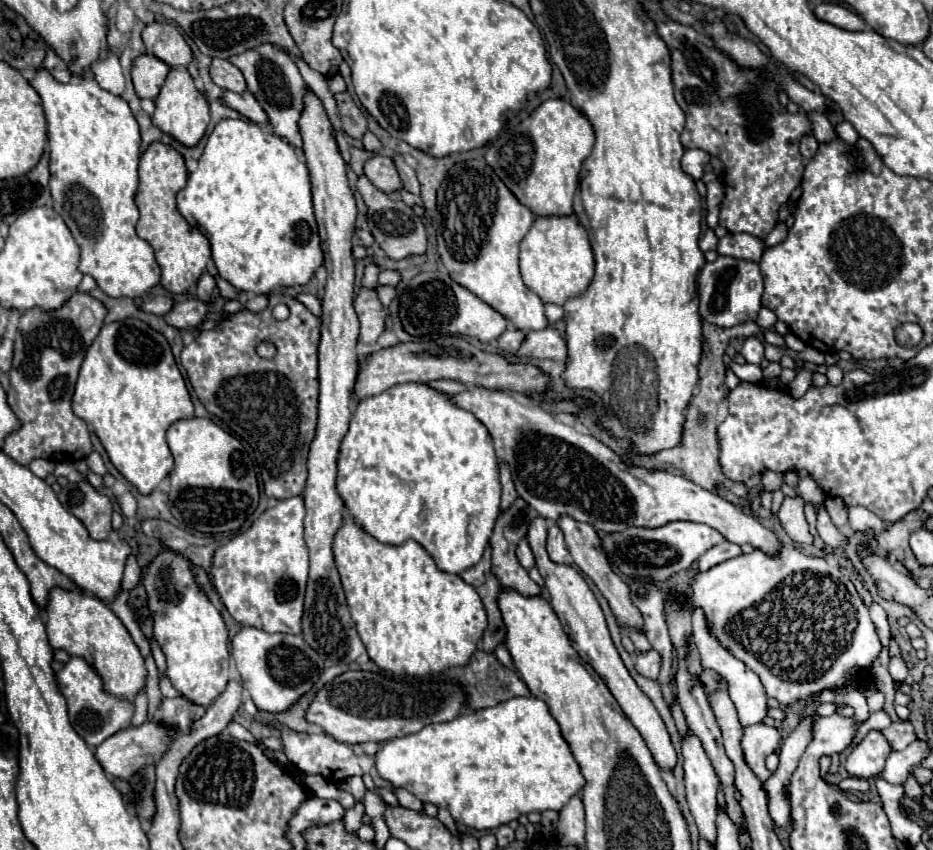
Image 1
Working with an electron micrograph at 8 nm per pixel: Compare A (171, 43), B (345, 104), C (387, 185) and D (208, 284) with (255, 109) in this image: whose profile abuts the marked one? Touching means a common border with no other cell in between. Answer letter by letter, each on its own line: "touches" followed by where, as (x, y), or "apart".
A: apart
B: apart
C: apart
D: apart

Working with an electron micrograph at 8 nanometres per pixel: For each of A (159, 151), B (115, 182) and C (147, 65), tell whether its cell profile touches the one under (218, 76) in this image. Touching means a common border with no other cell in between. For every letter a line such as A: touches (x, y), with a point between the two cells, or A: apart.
A: apart
B: apart
C: apart

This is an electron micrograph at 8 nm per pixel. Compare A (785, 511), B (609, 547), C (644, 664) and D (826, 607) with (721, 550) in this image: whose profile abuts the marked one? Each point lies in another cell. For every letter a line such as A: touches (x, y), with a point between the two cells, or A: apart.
A: apart
B: touches (709, 548)
C: apart
D: touches (721, 562)

